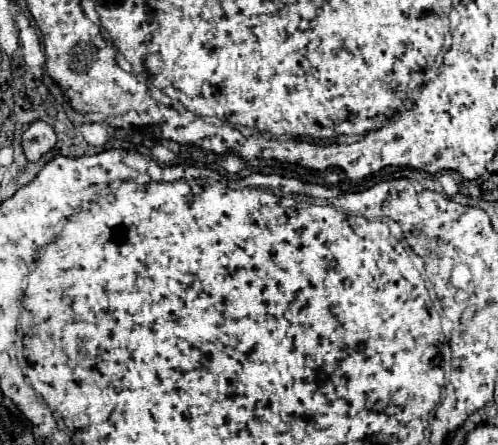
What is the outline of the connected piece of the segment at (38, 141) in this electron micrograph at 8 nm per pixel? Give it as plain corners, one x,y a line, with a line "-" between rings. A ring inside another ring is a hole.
34,121
22,133
22,147
28,161
38,161
44,153
52,151
56,145
54,129
44,121

